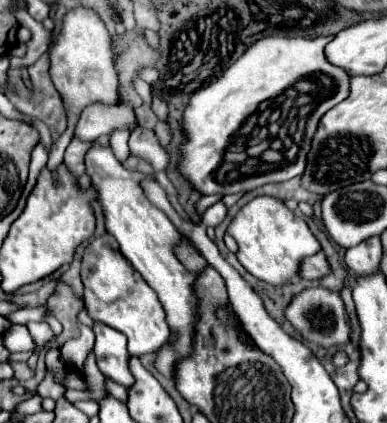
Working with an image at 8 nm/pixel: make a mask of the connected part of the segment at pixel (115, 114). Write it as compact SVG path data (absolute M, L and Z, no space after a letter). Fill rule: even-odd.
M94 102L82 110L74 136L82 142L92 142L98 136L110 134L114 128L134 130L136 118L132 110L114 110L114 106Z

